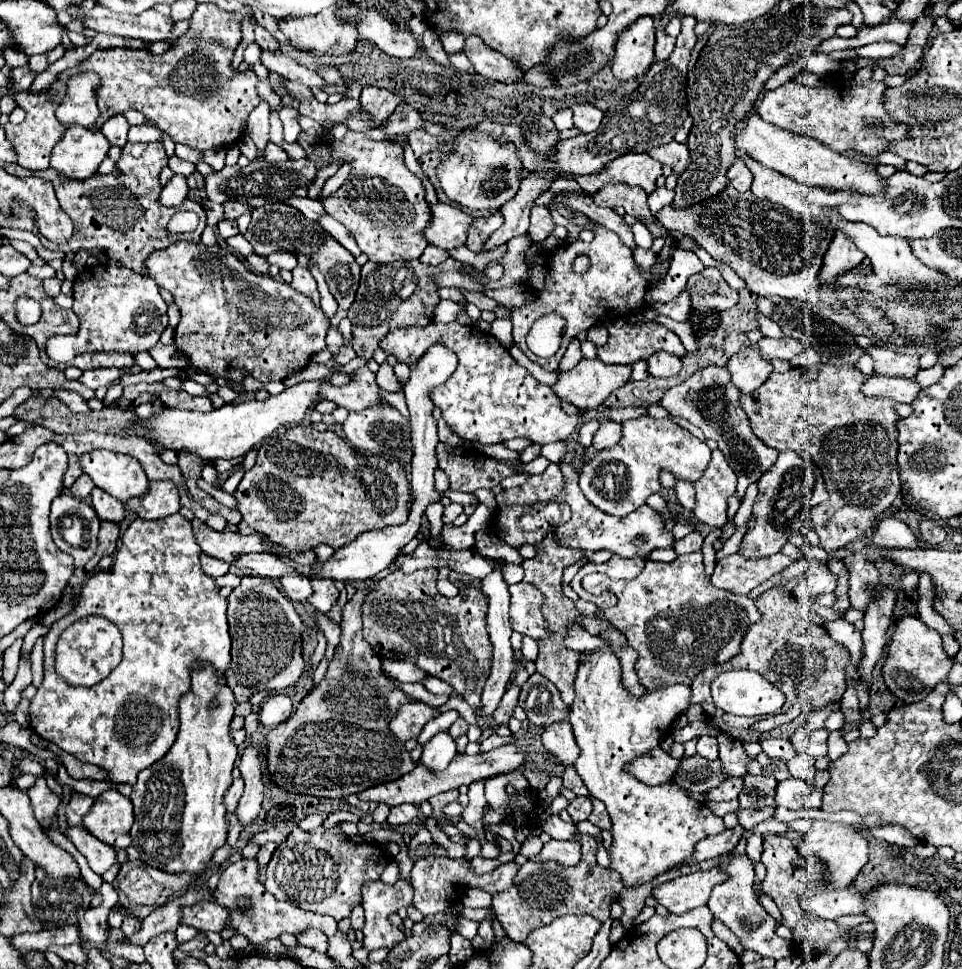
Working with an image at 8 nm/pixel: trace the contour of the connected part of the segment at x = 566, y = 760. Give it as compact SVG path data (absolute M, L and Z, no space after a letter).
M568 721L552 723L550 727L546 727L542 733L542 743L552 755L556 755L562 761L562 765L572 765L580 755L580 747L576 745L576 739Z

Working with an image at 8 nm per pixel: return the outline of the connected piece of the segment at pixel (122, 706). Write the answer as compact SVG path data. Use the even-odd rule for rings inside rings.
M180 513L156 521L134 519L122 537L114 565L86 579L80 603L74 611L56 621L44 637L44 681L30 705L30 727L46 741L72 753L84 763L98 765L108 771L107 781L136 783L142 769L162 759L172 747L178 733L178 701L188 693L192 671L210 663L216 677L226 681L230 657L230 635L226 621L226 599L218 595L214 579L200 569L200 547L192 535L192 525ZM86 615L104 615L122 631L124 657L122 663L94 687L72 687L54 671L54 647L60 633Z

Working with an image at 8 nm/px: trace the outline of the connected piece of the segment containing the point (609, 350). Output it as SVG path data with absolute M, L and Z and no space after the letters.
M624 319L606 323L610 339L604 347L598 347L598 357L604 363L632 365L634 361L648 359L652 353L664 349L682 357L686 353L678 335L660 323L648 323L632 327Z

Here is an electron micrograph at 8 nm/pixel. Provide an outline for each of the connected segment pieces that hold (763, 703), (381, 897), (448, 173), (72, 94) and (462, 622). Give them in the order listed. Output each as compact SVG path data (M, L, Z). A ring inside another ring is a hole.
M728 671L720 673L710 685L714 705L720 707L726 713L732 715L774 715L784 705L784 695L778 687L774 687L770 681L766 681L756 671Z
M398 879L394 887L382 881L366 881L362 885L362 897L362 907L366 913L366 925L362 929L364 949L368 953L376 949L392 951L392 947L404 939L404 933L398 927L392 927L386 917L412 903L412 887L402 879Z
M468 133L468 135L458 135L456 137L456 151L452 151L440 165L438 165L438 177L444 193L452 199L458 201L458 205L466 209L500 209L506 201L510 201L516 191L518 191L518 171L522 169L520 159L516 157L516 149L506 143L504 139L492 139L486 133Z
M82 73L68 81L68 91L60 107L56 109L56 117L66 127L70 125L82 125L92 127L96 125L96 119L100 117L98 105L96 105L96 87L98 87L98 75L96 73Z
M420 569L410 575L402 571L394 571L388 577L380 579L376 589L366 595L362 605L362 633L364 639L372 645L376 655L388 657L388 659L400 659L410 661L416 667L424 669L428 675L438 677L454 687L456 693L460 693L470 707L480 707L480 695L484 689L484 681L490 671L492 663L492 643L488 639L484 615L488 611L488 597L480 589L480 583L462 583L460 593L452 599L442 597L436 589L436 569Z

